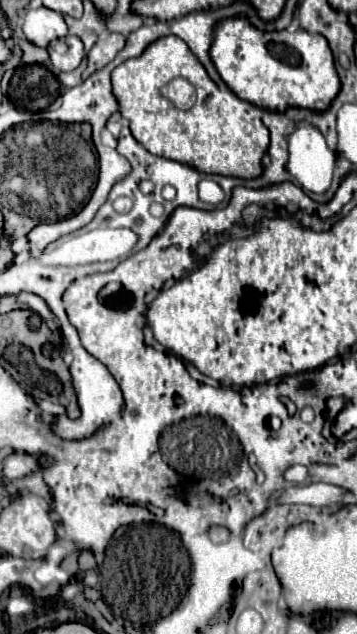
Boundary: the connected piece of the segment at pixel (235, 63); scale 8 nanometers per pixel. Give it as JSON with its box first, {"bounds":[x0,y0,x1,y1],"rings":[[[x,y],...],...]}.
{"bounds":[211,17,341,111],"rings":[[[241,17],[225,19],[215,27],[211,59],[221,79],[229,85],[229,89],[239,99],[249,101],[257,107],[269,107],[269,111],[287,111],[289,107],[327,111],[329,103],[333,103],[333,95],[341,91],[341,83],[337,79],[337,71],[333,65],[333,55],[327,45],[327,39],[323,35],[315,35],[303,29],[297,29],[295,33],[289,33],[289,31],[265,33],[265,31],[257,31],[255,27],[251,27],[247,19],[241,19]]]}

